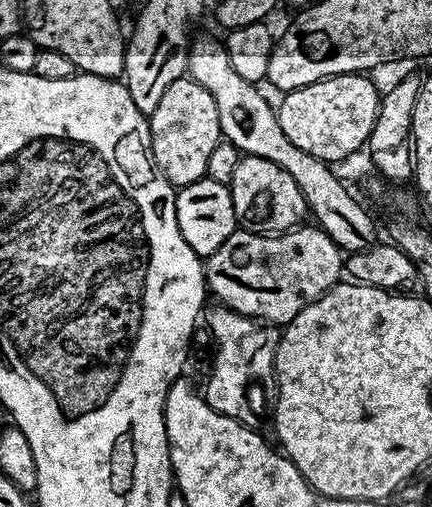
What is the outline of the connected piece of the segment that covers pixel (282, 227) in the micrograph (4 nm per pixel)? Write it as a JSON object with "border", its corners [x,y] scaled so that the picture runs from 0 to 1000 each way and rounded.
{"border":[[[600,308],[558,310],[528,369],[556,452],[576,454],[586,462],[648,465],[708,436],[711,408],[701,379],[692,379],[692,363],[683,363],[683,355],[674,355],[674,347],[655,339],[646,323],[627,323],[627,316],[609,316]]]}

